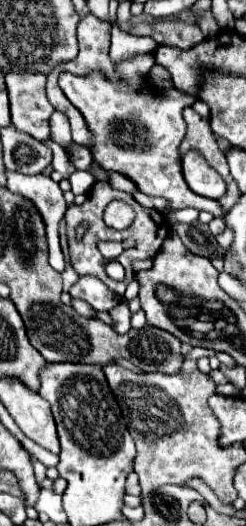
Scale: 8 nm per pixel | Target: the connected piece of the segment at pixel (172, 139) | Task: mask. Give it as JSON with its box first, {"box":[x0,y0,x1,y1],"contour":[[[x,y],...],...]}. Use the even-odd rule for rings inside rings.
{"box":[61,73,227,219],"contour":[[[61,73],[61,89],[67,93],[69,101],[83,113],[87,127],[95,137],[91,145],[93,159],[103,169],[127,175],[145,195],[167,199],[169,207],[163,213],[193,207],[197,211],[209,211],[213,217],[221,219],[227,215],[219,201],[193,193],[185,185],[185,179],[181,175],[179,143],[185,137],[185,121],[181,113],[185,107],[193,105],[193,95],[179,93],[177,89],[153,91],[149,83],[143,91],[131,93],[123,85],[115,87],[101,73],[91,73],[87,77]]]}

